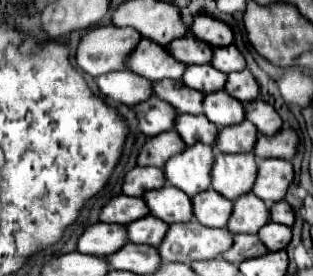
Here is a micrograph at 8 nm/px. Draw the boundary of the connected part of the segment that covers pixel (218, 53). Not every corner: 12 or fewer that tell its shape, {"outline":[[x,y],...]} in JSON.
{"outline":[[235,45],[215,47],[211,65],[223,73],[243,71]]}

